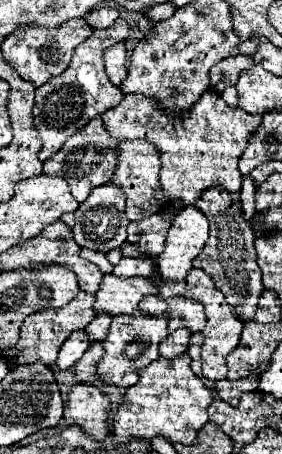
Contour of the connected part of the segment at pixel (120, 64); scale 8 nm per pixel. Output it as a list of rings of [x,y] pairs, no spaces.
[[[116,45],[104,51],[104,63],[106,63],[106,73],[114,85],[120,85],[126,79],[126,47]]]

